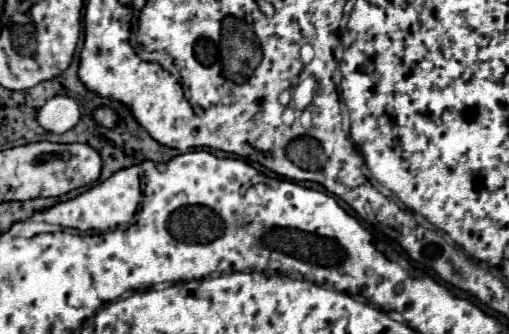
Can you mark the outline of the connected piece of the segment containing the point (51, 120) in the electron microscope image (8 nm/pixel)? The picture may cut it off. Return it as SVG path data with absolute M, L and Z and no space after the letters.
M66 95L52 97L38 111L38 123L50 133L66 133L78 123L78 119L80 119L78 105L72 97Z

